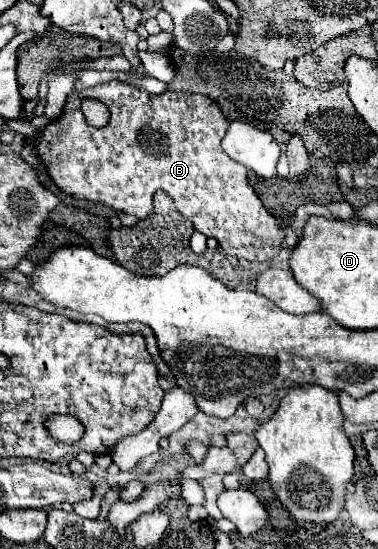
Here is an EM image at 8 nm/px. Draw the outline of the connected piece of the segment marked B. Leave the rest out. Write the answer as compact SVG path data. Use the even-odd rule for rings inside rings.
M109 81L109 83L101 83L101 85L95 85L95 87L89 87L89 89L83 89L79 93L71 93L67 97L67 105L63 109L63 115L49 121L41 131L39 131L39 137L35 139L35 153L39 155L39 159L43 161L51 181L69 197L75 197L75 199L85 199L89 203L103 203L119 213L127 213L127 215L133 215L137 219L147 219L153 211L153 195L157 189L163 189L175 203L177 211L193 223L193 227L203 233L205 237L215 237L219 241L219 247L221 251L227 255L227 257L237 257L237 259L245 259L245 261L251 261L251 263L269 263L279 251L281 251L281 243L285 239L285 231L281 229L281 225L277 223L277 219L263 207L261 199L255 195L253 187L249 185L247 181L247 169L233 161L221 147L221 139L223 135L227 133L227 127L229 127L229 119L221 113L221 109L217 107L217 103L213 99L209 99L207 95L197 95L197 93L175 93L175 91L165 91L161 95L149 95L145 91L137 91L135 87L123 83L123 81ZM83 97L91 97L91 99L99 99L101 103L105 103L105 107L109 109L111 117L109 117L109 123L105 127L91 127L83 113L81 113L81 99Z

